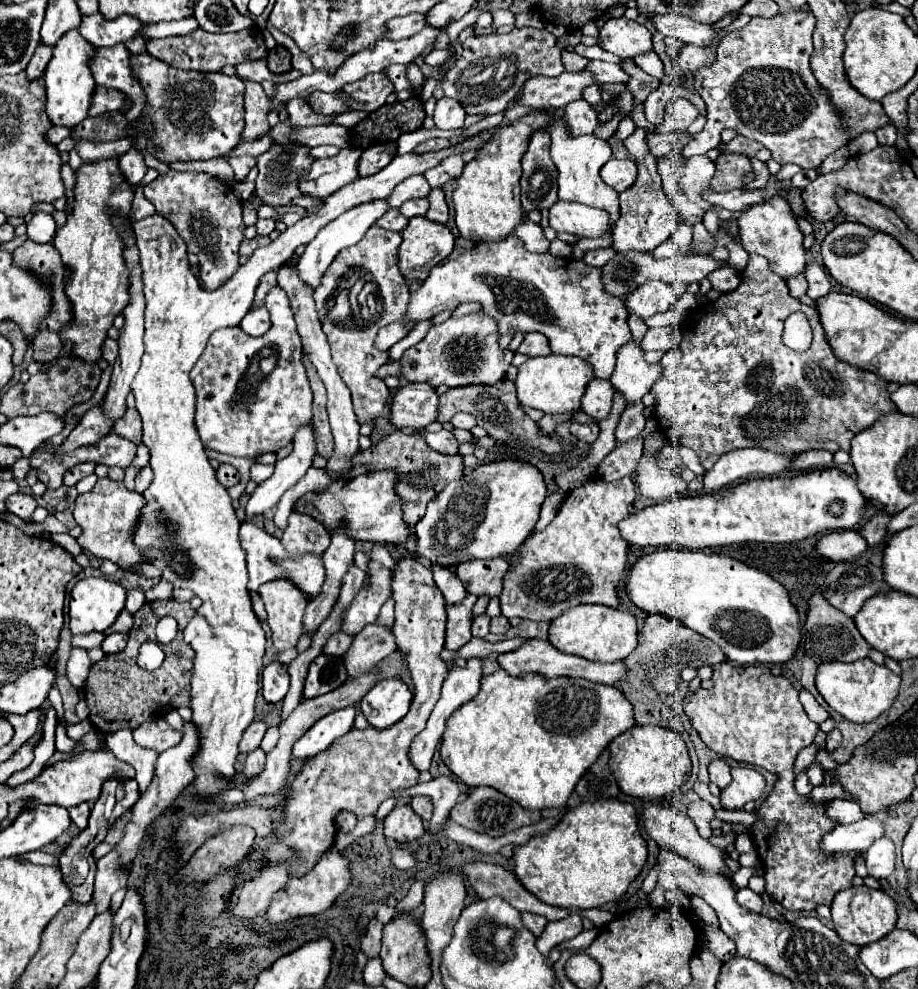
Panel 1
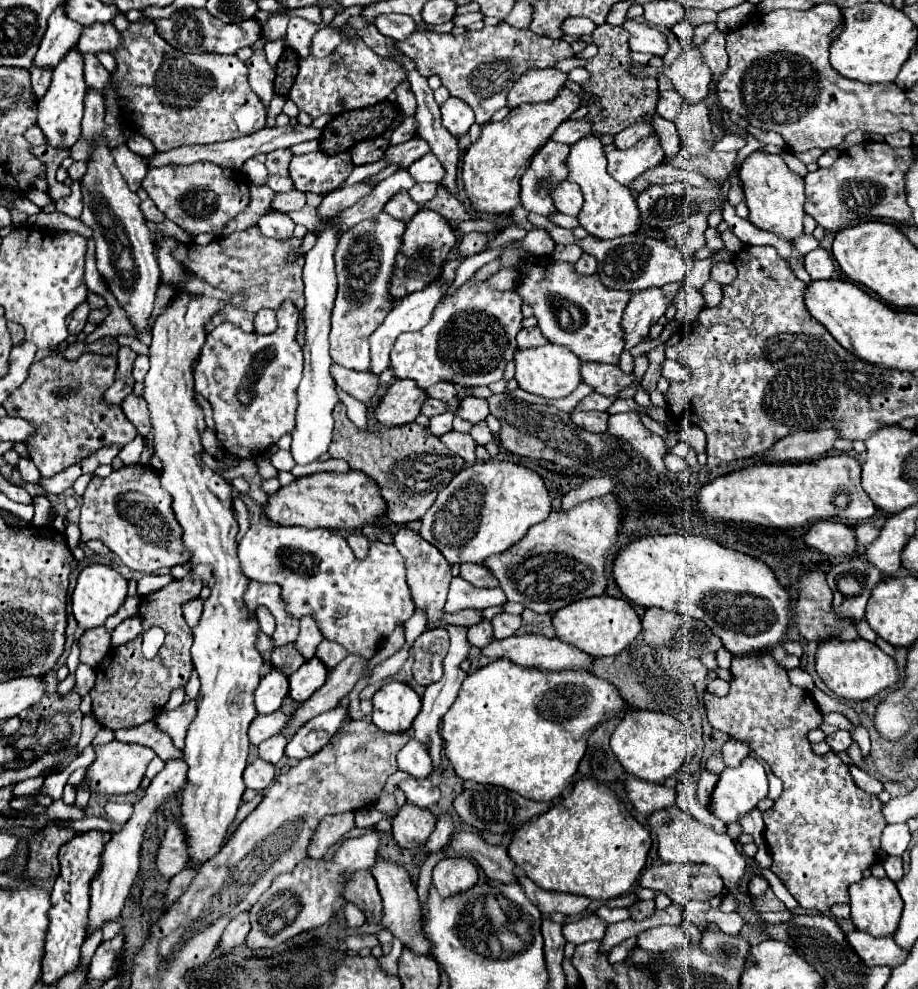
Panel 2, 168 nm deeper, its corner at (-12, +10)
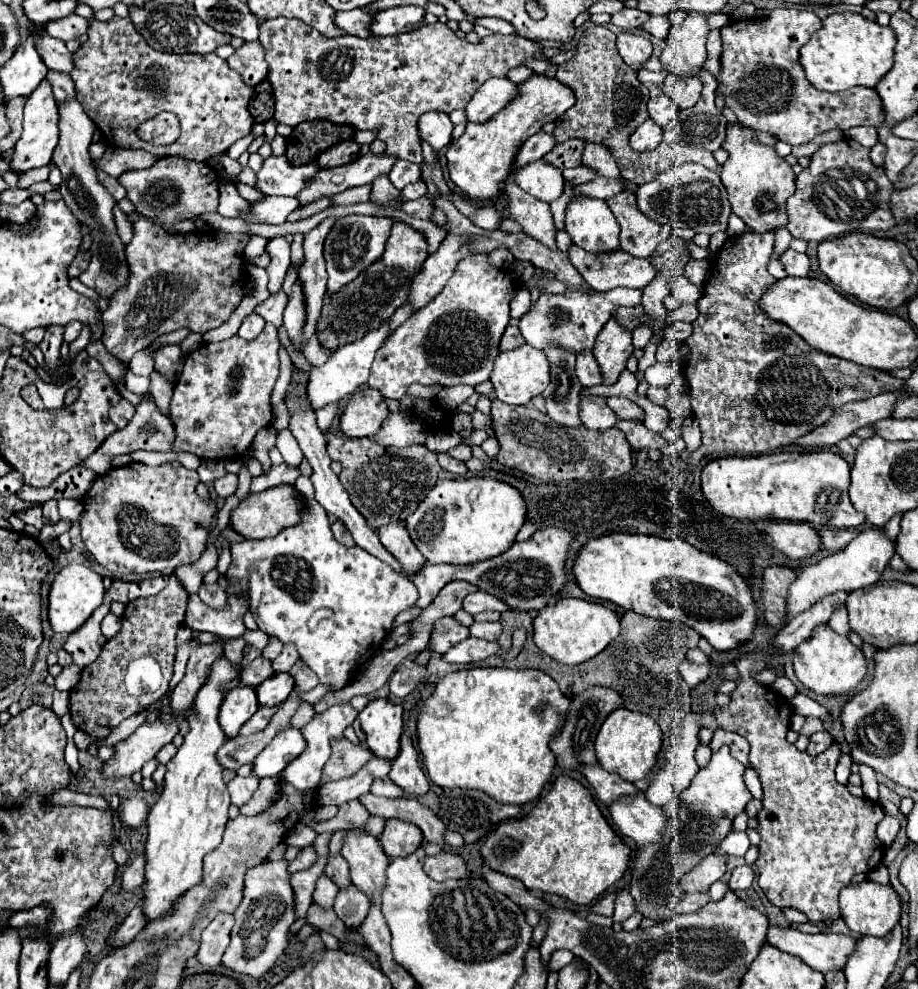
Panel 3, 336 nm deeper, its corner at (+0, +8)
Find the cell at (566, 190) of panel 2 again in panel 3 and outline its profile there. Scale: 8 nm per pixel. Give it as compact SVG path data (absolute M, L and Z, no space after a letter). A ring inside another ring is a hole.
M533 160L531 164L525 164L523 168L515 168L515 184L529 192L531 196L543 200L543 202L553 202L563 194L563 176L561 170L549 162Z

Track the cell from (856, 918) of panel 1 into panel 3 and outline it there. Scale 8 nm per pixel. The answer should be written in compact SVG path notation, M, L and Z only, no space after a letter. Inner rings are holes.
M871 880L849 884L847 888L843 888L839 896L839 904L845 924L853 932L863 936L887 936L901 920L901 896L891 886L883 886Z

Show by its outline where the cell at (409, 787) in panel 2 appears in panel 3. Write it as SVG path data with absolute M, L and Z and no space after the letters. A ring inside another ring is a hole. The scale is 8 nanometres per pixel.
M389 778L373 780L371 792L373 792L375 796L385 796L385 798L401 798L401 796L403 796L403 790L397 788Z

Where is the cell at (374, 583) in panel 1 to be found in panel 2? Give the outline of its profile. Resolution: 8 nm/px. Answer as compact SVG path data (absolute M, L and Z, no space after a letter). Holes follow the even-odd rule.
M251 524L239 542L239 560L247 578L263 584L279 584L287 608L297 618L313 614L325 638L365 658L371 658L379 642L395 630L397 622L405 622L415 610L399 550L379 540L371 542L365 560L357 560L347 540L337 532Z

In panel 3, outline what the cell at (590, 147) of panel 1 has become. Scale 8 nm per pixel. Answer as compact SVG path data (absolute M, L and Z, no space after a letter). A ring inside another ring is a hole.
M581 196L565 212L565 230L573 244L593 254L619 250L619 224L605 200Z

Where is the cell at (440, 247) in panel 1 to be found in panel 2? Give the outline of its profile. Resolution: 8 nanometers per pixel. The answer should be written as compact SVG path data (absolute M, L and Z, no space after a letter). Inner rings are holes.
M421 208L411 218L411 222L407 224L407 230L403 234L403 250L397 256L397 268L395 268L395 276L393 276L391 294L395 298L403 298L405 294L423 290L425 286L435 282L441 276L443 266L449 258L449 252L453 250L455 244L457 244L457 236L455 236L455 230L451 228L451 224L441 214Z

